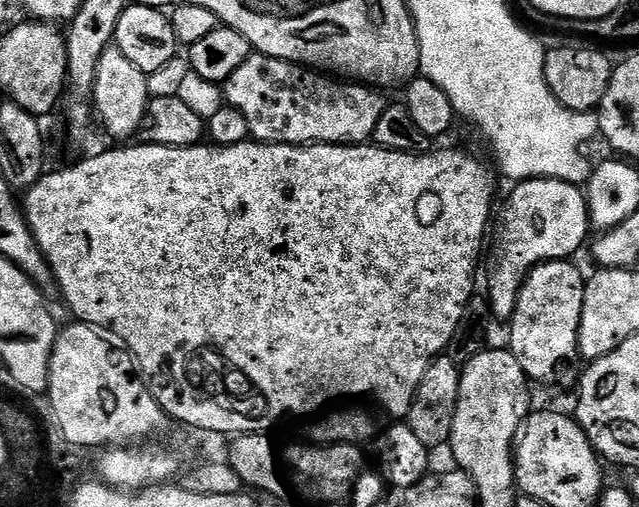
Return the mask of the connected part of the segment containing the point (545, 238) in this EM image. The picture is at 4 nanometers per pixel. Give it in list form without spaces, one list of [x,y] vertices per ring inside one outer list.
[[[523,179],[518,187],[506,199],[506,208],[502,211],[502,224],[498,227],[498,236],[494,239],[494,248],[490,251],[490,268],[486,271],[485,294],[490,301],[490,313],[496,320],[509,321],[514,318],[514,310],[526,278],[534,268],[551,261],[566,261],[582,247],[586,234],[591,234],[590,214],[586,208],[583,188],[576,183],[559,179]]]

